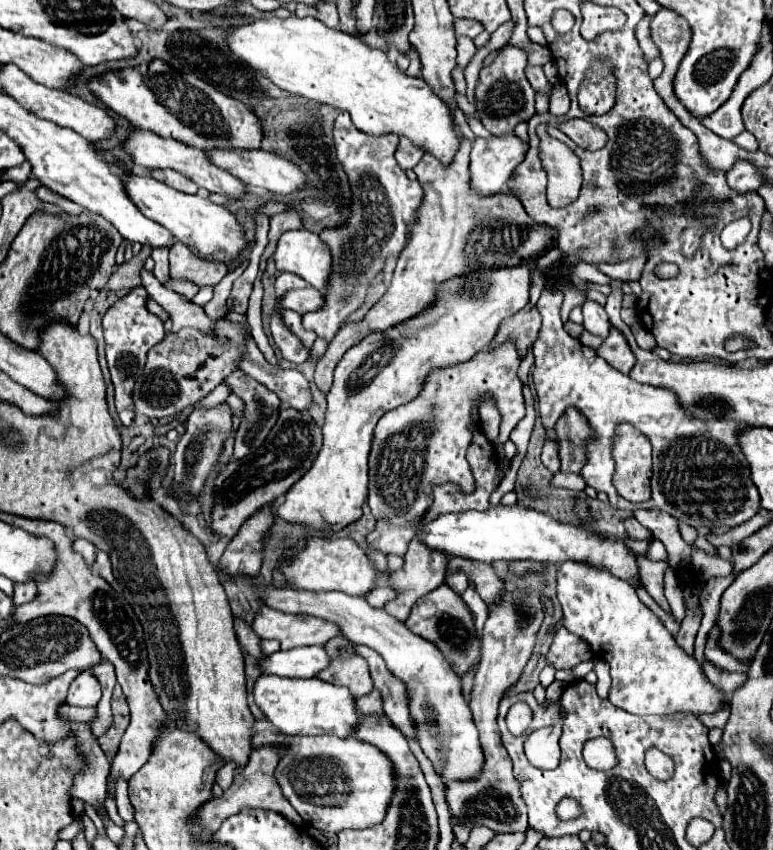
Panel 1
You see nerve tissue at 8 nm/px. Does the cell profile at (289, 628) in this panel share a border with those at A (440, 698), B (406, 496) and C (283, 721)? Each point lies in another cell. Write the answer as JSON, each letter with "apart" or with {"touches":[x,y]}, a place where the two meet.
{"A":{"touches":[306,614]},"B":"apart","C":"apart"}

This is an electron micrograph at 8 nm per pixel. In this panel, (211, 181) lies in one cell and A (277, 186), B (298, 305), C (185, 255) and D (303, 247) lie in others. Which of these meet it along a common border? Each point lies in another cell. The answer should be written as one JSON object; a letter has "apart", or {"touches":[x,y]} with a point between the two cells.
{"A":{"touches":[226,170]},"B":"apart","C":"apart","D":"apart"}

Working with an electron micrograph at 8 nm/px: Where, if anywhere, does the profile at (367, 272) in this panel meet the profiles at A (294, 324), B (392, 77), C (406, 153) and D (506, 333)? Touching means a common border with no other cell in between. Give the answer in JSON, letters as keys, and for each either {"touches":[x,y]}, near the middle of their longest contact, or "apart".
{"A":{"touches":[306,328]},"B":{"touches":[363,131]},"C":{"touches":[394,157]},"D":"apart"}

